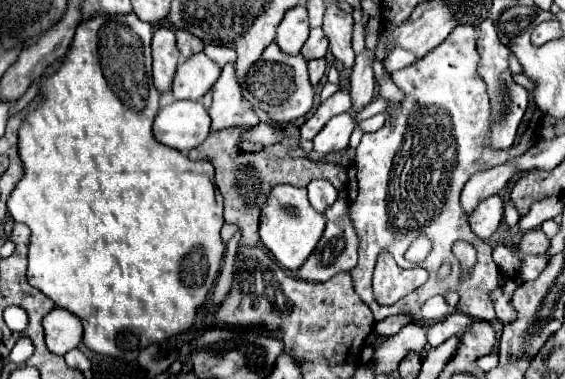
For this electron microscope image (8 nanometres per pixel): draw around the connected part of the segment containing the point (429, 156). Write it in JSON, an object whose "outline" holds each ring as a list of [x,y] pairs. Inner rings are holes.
{"outline":[[[458,26],[442,44],[432,48],[428,56],[416,60],[416,64],[410,64],[404,70],[392,72],[394,84],[406,98],[398,104],[390,104],[384,128],[374,134],[364,134],[356,148],[354,180],[350,180],[354,186],[352,190],[356,192],[348,192],[348,202],[350,218],[360,238],[360,250],[358,264],[350,274],[358,296],[372,308],[376,322],[394,314],[412,314],[428,298],[444,294],[450,288],[460,294],[460,312],[486,322],[496,318],[488,292],[498,288],[500,270],[492,260],[492,248],[468,228],[468,220],[458,198],[472,174],[524,154],[534,144],[535,135],[533,130],[527,129],[520,143],[510,150],[494,152],[486,148],[490,134],[490,104],[486,86],[476,74],[476,64],[478,54],[474,28],[472,32],[464,32],[464,28]],[[418,234],[426,234],[432,242],[432,250],[422,262],[430,274],[428,282],[392,306],[378,306],[372,289],[372,268],[376,264],[376,256],[380,256],[380,252],[394,252],[396,260],[404,260],[404,252]],[[456,240],[470,242],[478,254],[476,266],[464,278],[462,268],[450,250]],[[442,262],[452,264],[446,284],[436,276]]]}

